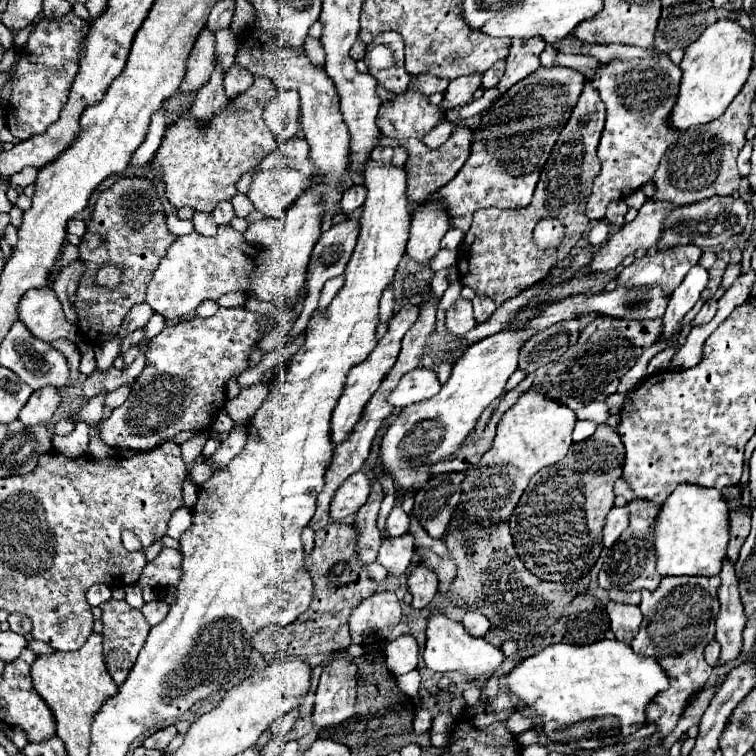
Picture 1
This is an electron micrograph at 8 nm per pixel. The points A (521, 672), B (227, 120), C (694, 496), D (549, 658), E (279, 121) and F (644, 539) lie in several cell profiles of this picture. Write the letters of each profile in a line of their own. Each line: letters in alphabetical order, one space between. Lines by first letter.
A D
B
C
E
F

